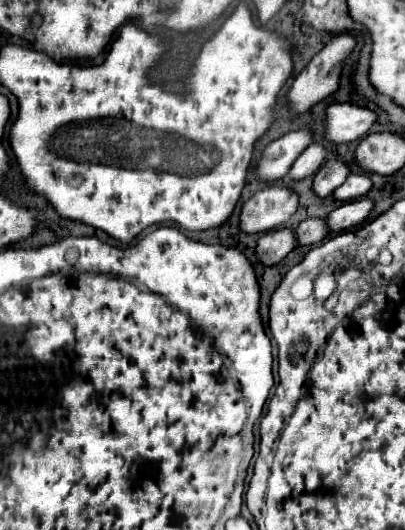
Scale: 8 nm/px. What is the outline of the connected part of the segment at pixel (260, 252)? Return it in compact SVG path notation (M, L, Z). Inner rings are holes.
M296 225L268 231L260 237L256 247L256 257L264 265L280 263L296 247Z

